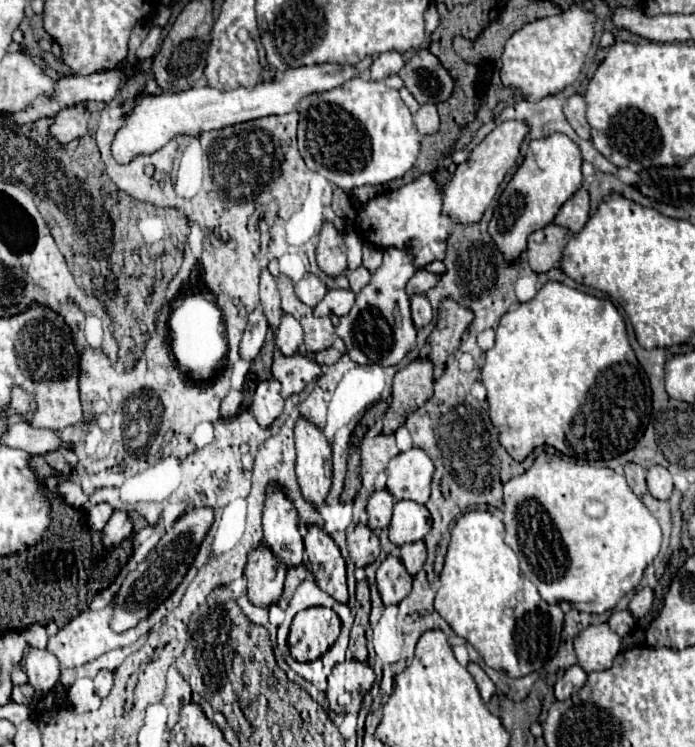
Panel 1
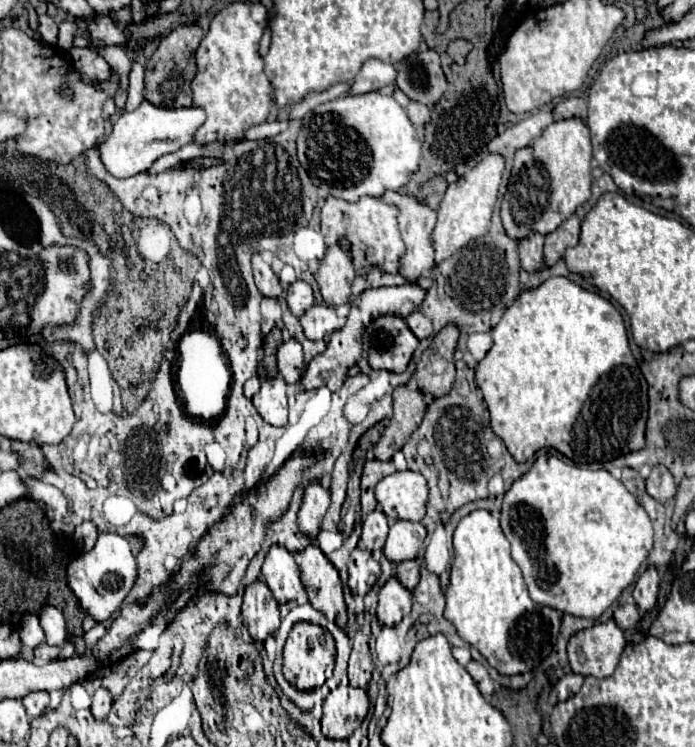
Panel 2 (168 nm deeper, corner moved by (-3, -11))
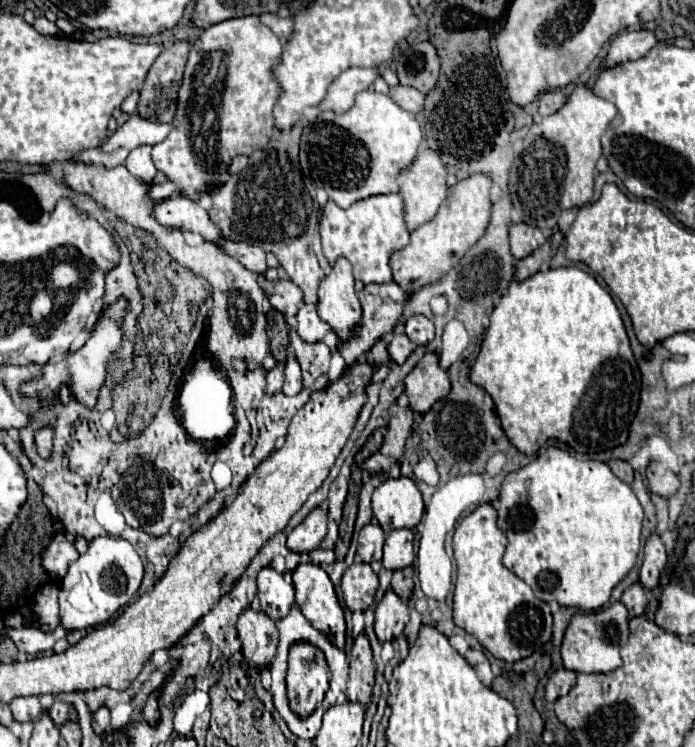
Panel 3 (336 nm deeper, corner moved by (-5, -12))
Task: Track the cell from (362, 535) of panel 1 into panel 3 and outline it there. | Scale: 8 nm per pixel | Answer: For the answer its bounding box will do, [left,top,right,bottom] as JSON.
[341,562,379,612]

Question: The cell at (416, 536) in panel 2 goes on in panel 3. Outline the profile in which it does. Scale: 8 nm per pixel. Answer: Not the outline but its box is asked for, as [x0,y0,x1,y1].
[383,528,415,570]

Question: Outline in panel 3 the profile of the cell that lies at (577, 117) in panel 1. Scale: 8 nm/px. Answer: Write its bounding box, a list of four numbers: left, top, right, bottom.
[539,90,565,116]

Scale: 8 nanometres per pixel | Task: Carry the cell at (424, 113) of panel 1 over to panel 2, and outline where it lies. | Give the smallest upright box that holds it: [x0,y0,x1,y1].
[407,103,431,127]

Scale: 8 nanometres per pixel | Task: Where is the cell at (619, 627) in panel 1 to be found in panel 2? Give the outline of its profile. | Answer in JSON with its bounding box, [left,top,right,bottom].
[613,605,641,631]

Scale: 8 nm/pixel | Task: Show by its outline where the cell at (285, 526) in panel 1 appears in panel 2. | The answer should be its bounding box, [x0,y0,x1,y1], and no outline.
[261,545,303,603]

